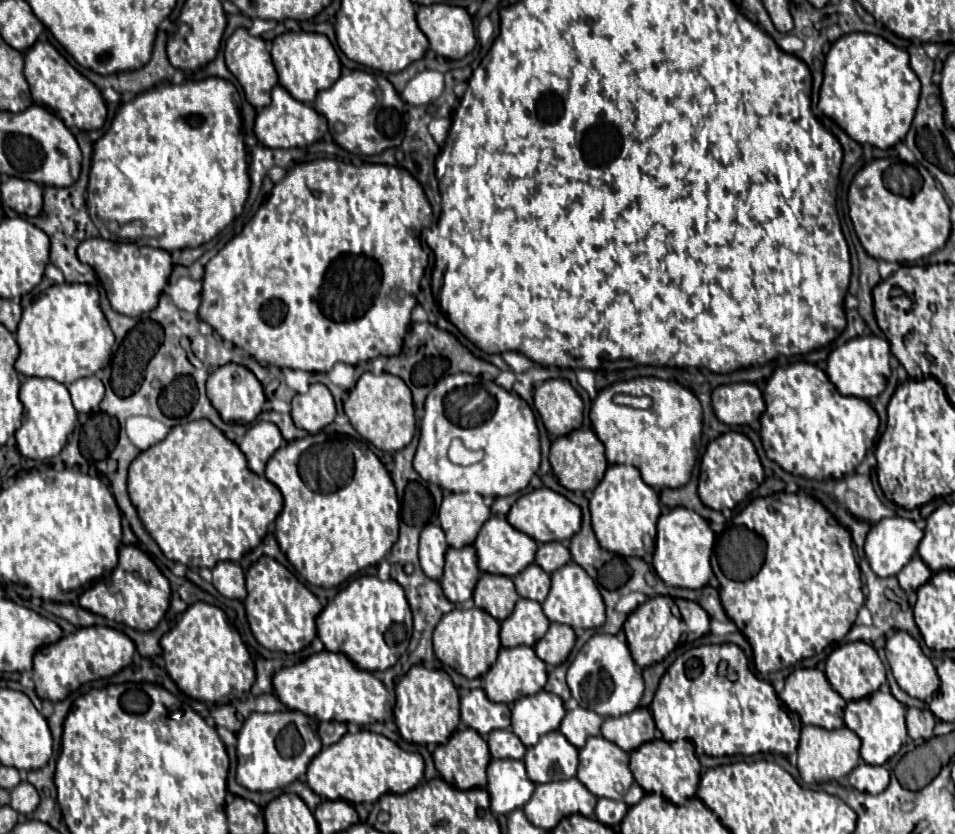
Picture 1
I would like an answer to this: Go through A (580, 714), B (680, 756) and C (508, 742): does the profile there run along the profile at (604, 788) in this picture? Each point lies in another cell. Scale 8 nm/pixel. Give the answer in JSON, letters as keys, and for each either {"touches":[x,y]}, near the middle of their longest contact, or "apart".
{"A":{"touches":[588,738]},"B":{"touches":[629,767]},"C":"apart"}

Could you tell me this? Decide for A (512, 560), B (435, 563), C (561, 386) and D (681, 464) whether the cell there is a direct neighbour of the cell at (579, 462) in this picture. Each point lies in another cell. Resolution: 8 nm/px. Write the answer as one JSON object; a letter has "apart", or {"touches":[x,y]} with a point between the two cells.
{"A":"apart","B":"apart","C":{"touches":[567,433]},"D":{"touches":[601,442]}}

